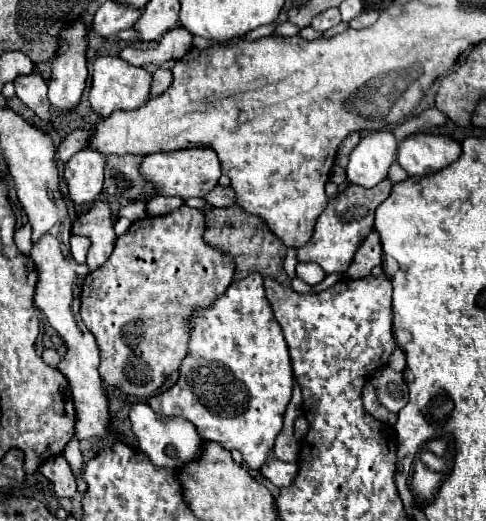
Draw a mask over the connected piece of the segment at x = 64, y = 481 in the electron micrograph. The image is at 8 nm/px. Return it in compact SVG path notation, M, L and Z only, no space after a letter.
M62 454L46 460L40 466L40 472L54 484L56 496L72 498L72 490L76 490L76 480L74 480L74 474L70 470L70 464L66 462L66 458Z

